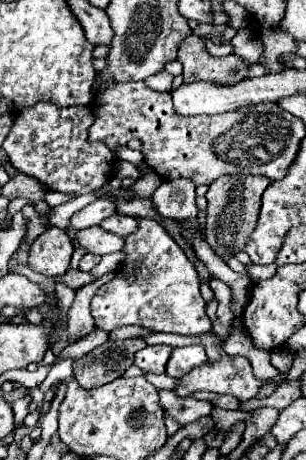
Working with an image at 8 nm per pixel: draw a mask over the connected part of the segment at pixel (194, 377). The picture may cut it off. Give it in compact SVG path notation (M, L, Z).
M223 356L215 364L203 364L179 378L177 394L191 394L195 390L209 390L217 394L233 394L239 400L257 396L261 380L255 380L251 364L245 356Z

